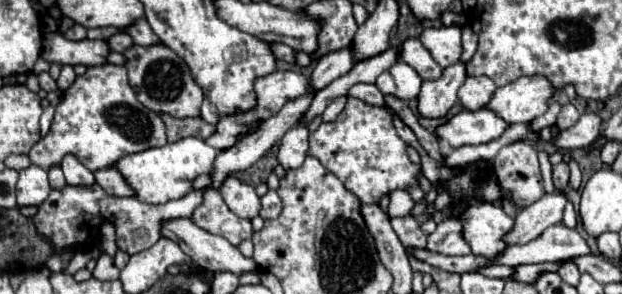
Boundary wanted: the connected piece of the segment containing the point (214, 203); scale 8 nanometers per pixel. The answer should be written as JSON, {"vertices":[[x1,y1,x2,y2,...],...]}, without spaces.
{"vertices":[[217,191,213,195,207,193,203,205,197,207,197,211,193,213,191,219,201,229,221,235,221,237,229,239,229,243,233,243,233,245,239,245,241,241,251,239,251,235,253,235,251,221,241,219,233,211,229,211,229,207,225,205,223,197]]}

